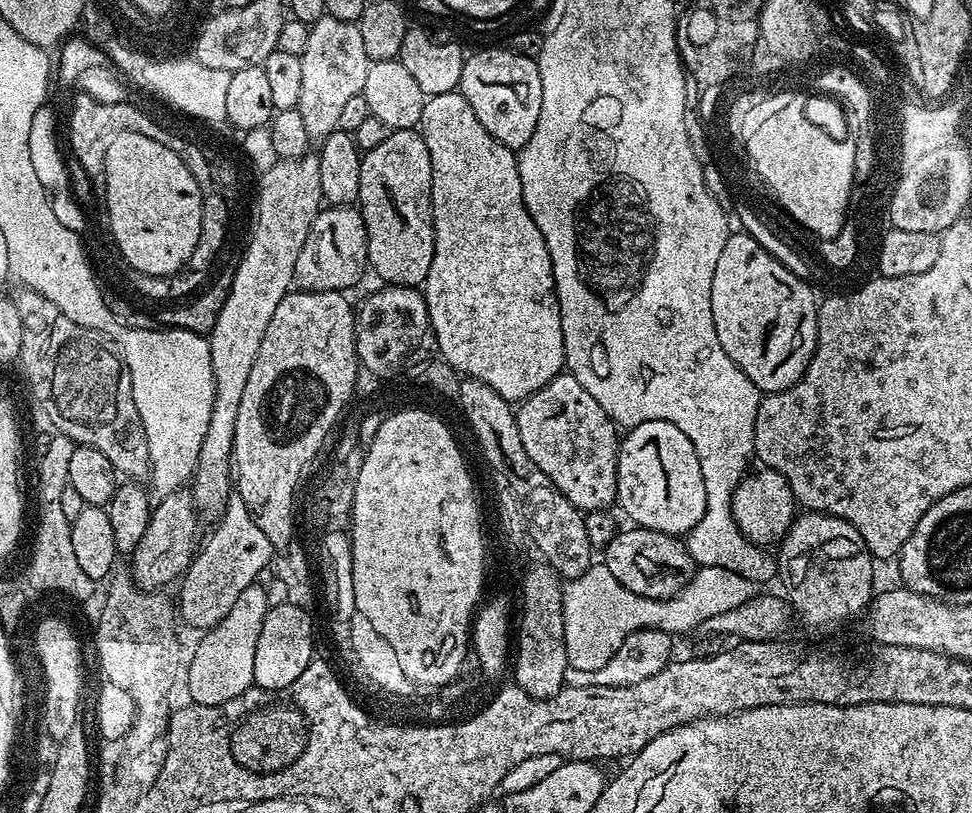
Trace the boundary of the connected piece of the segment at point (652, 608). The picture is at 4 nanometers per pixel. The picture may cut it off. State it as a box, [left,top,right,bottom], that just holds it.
[561,562,758,670]

